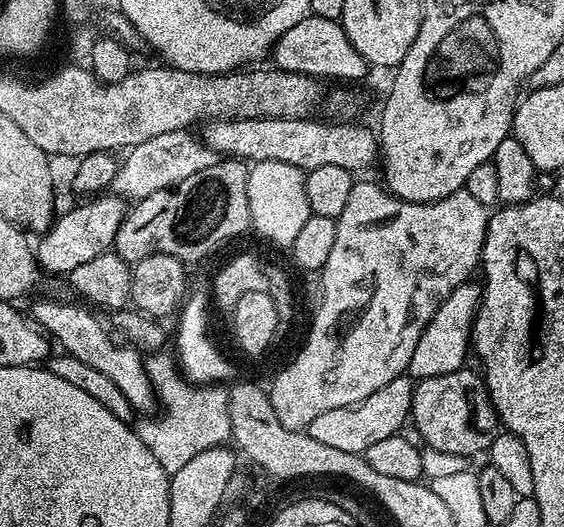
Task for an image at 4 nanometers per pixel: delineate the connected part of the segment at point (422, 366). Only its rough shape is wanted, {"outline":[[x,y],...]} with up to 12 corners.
{"outline":[[481,285],[441,302],[408,363],[417,381],[465,365]]}

